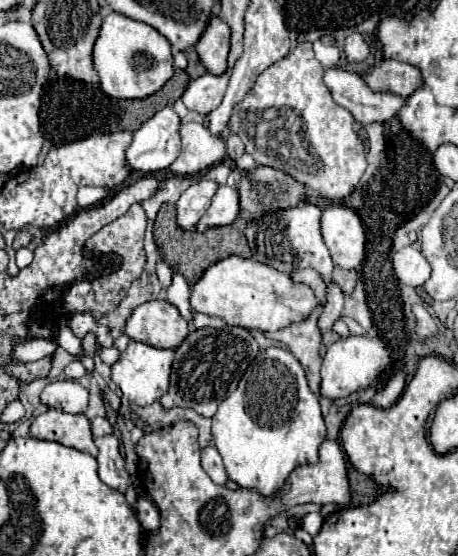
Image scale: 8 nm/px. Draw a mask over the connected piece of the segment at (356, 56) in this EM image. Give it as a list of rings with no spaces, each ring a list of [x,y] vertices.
[[[349,35],[345,41],[345,59],[349,63],[361,63],[369,55],[369,45],[365,43],[363,35]]]

